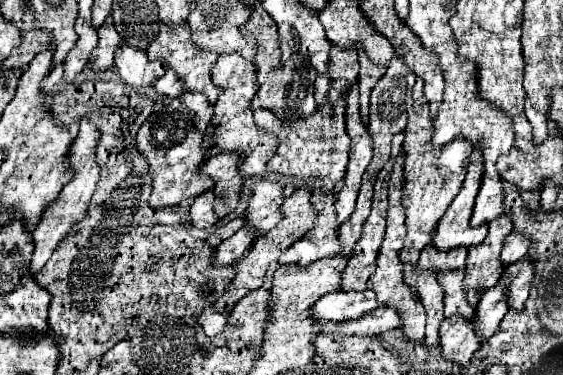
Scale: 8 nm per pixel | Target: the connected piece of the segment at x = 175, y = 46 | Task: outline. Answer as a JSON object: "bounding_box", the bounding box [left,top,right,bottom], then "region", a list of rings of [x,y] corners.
{"bounding_box":[147,23,219,103],"region":[[[189,23],[177,25],[177,27],[175,27],[175,25],[173,25],[173,27],[171,27],[171,25],[161,25],[161,27],[159,27],[159,35],[157,35],[155,41],[147,47],[147,55],[157,55],[157,57],[163,59],[171,69],[175,69],[175,71],[183,77],[183,81],[185,81],[185,85],[189,87],[189,91],[197,91],[197,93],[207,95],[207,99],[209,99],[211,103],[217,101],[217,97],[219,97],[219,87],[217,87],[217,85],[213,83],[213,79],[211,79],[211,67],[213,67],[217,55],[215,55],[213,51],[201,51],[201,49],[193,47]]]}

